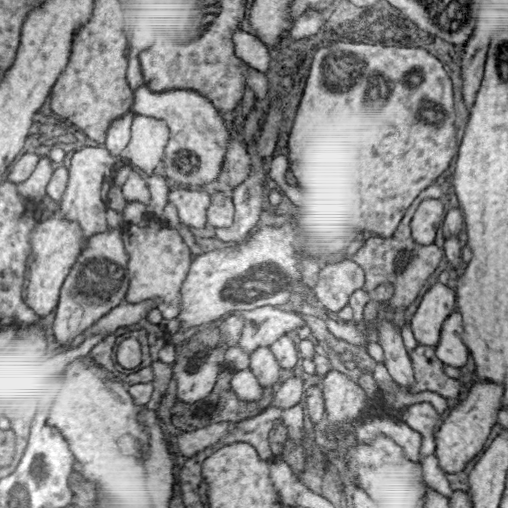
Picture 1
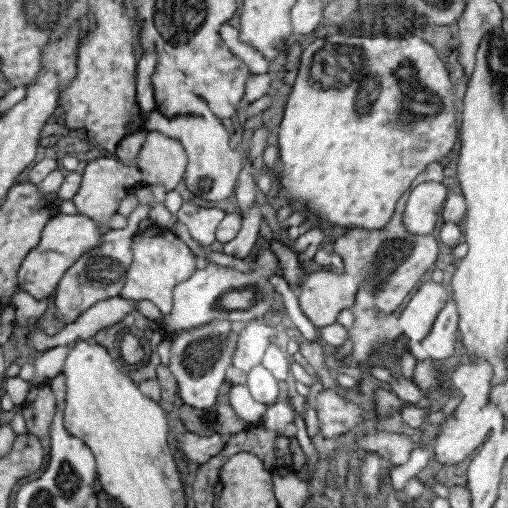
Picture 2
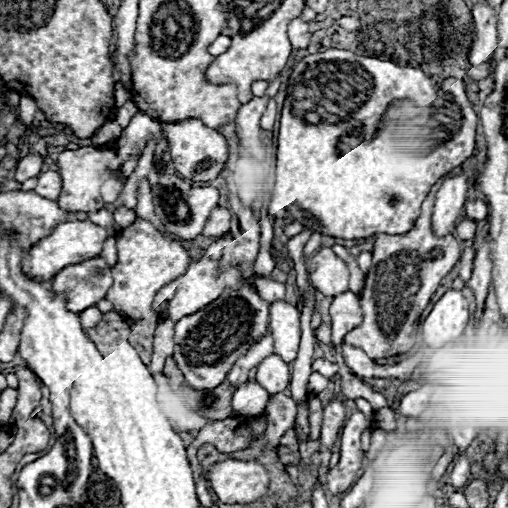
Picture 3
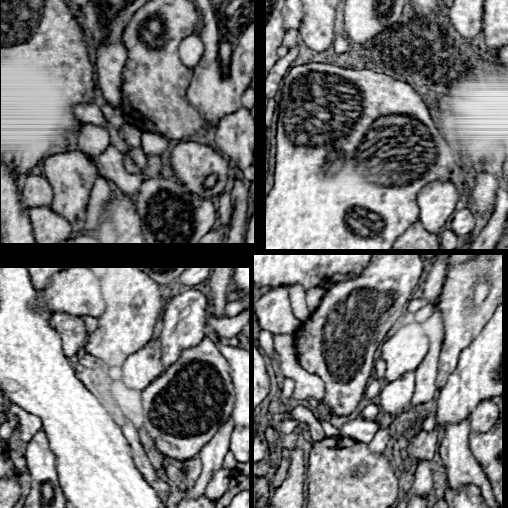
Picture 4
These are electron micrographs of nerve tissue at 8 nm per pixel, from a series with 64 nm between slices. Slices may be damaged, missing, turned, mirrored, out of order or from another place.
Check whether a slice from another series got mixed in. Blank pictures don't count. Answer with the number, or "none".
none

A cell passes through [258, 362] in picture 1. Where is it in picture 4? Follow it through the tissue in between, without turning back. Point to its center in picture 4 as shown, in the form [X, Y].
[244, 444]

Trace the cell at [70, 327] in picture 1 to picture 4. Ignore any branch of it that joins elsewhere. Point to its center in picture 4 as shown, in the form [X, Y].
[72, 330]

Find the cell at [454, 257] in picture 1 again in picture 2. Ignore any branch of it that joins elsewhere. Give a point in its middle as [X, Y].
[451, 234]

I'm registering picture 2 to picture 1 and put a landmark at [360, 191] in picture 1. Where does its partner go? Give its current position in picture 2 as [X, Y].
[350, 172]

